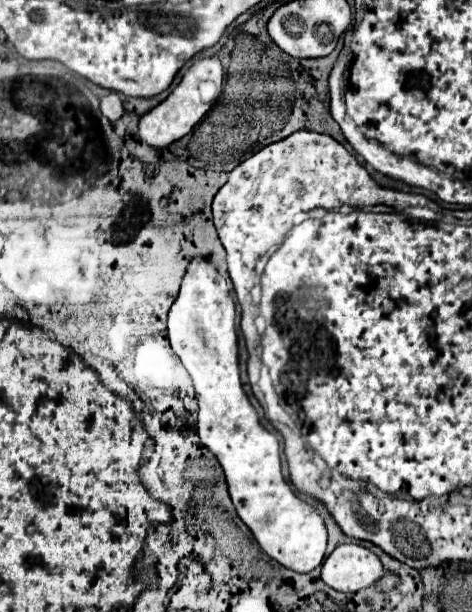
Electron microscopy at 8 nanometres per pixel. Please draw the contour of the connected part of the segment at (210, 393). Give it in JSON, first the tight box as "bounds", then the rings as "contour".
{"bounds":[168,257,326,573],"contour":[[[194,257],[188,263],[188,269],[182,277],[182,285],[176,301],[168,313],[168,337],[174,341],[174,353],[180,357],[188,373],[192,375],[194,389],[198,393],[197,433],[200,441],[216,455],[228,485],[230,499],[242,523],[252,531],[258,545],[282,567],[288,567],[298,573],[308,573],[316,569],[326,553],[326,527],[322,517],[308,507],[284,481],[280,471],[280,445],[276,435],[266,431],[254,407],[248,401],[248,395],[240,383],[238,369],[238,337],[234,329],[234,299],[230,297],[230,289],[226,279],[218,273],[218,269],[206,257]]]}

